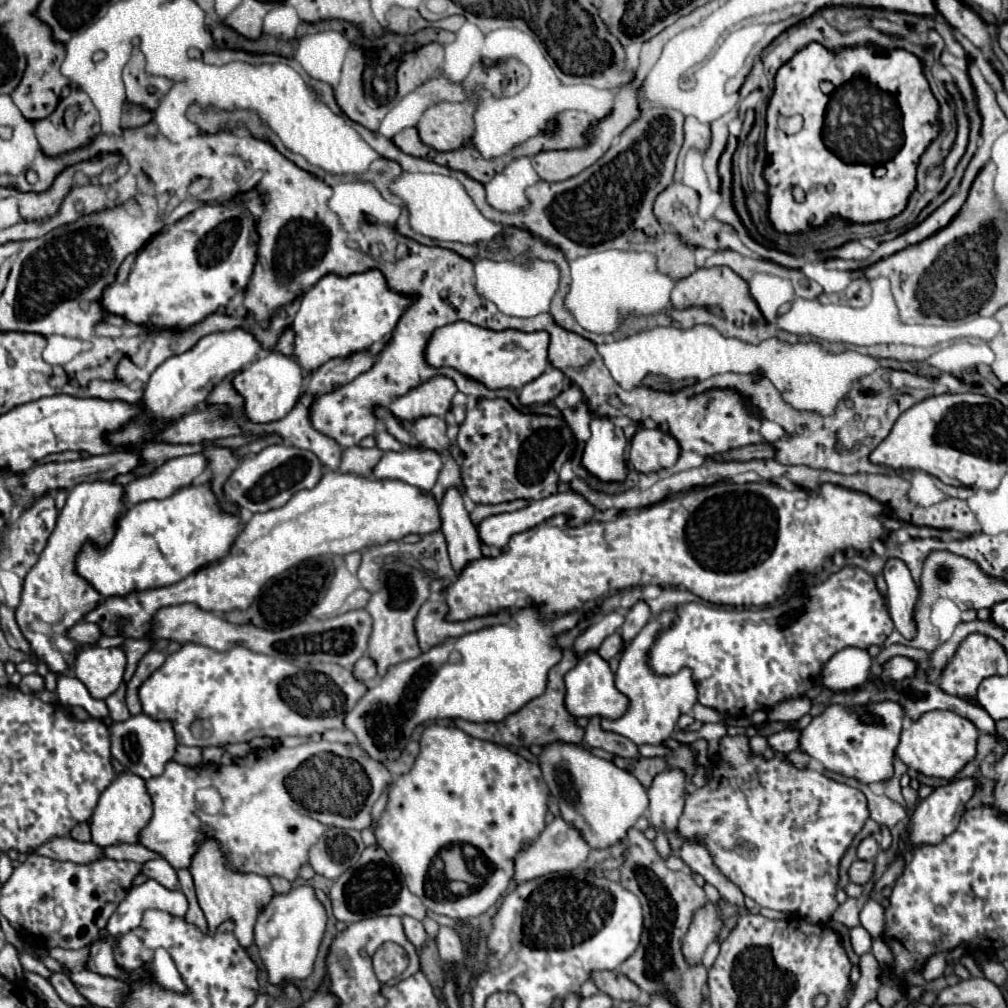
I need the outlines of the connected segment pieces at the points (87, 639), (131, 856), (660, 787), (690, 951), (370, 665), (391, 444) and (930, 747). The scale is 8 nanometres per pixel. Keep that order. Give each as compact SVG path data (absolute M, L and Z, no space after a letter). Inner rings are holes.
M77 622L75 626L71 626L67 630L67 636L71 640L75 640L77 644L95 644L101 638L101 630L97 624L89 624L89 622Z
M115 844L115 846L101 848L101 852L103 852L103 856L107 856L111 860L133 860L133 862L139 862L139 864L157 858L155 852L147 850L141 844Z
M665 770L653 778L653 784L647 788L649 796L649 822L653 828L661 830L673 854L679 858L679 850L683 846L677 836L677 820L683 812L685 802L685 776L681 770Z
M707 902L705 906L699 906L693 912L691 924L681 938L681 952L689 966L701 964L701 958L707 950L707 946L717 938L719 930L723 926L723 920L719 916L719 906L713 902Z
M363 656L363 658L361 658L357 664L355 664L353 674L355 674L359 680L363 680L363 682L367 682L367 680L375 678L375 676L377 676L375 662L373 662L369 656Z
M381 430L381 432L377 432L377 446L381 448L381 450L385 450L385 452L389 452L389 450L401 450L401 448L405 448L399 440L395 440L393 436L389 436L389 432L385 432L385 430Z
M933 710L911 722L909 728L901 730L901 742L897 746L897 758L903 760L909 768L917 770L923 776L937 776L951 780L973 756L977 748L977 728L969 724L963 716L957 716L949 710Z

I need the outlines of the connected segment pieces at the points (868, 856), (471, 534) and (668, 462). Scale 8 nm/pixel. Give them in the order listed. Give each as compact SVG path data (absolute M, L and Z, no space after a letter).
M867 836L867 838L857 846L857 856L859 856L861 860L873 860L873 858L877 856L877 852L879 852L879 844L877 844L877 840L871 838L871 836Z
M447 488L441 498L441 532L447 538L449 558L453 568L461 572L461 568L475 558L481 558L481 544L477 530L465 510L463 494L457 488Z
M639 428L631 438L629 462L637 472L655 472L673 468L679 458L679 442L661 428Z

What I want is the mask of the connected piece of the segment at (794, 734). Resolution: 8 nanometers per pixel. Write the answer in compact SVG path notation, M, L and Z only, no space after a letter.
M789 728L789 730L783 730L783 732L777 732L773 736L769 736L769 746L775 750L775 752L793 752L799 748L799 736L801 736L801 730L795 730L795 728Z

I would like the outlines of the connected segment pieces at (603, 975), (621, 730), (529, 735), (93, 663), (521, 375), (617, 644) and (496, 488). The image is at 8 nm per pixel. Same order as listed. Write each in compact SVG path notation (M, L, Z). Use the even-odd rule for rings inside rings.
M613 970L613 972L591 972L591 980L595 982L595 986L609 994L613 1000L639 1000L641 990L637 988L637 984L633 984L625 974Z
M663 610L657 614L651 622L645 624L645 628L629 642L629 646L623 650L623 658L619 662L619 668L615 672L617 688L631 700L629 710L617 718L617 720L603 720L601 726L609 732L617 732L625 738L631 738L637 746L641 744L661 744L663 740L671 738L675 724L681 714L689 714L693 704L697 702L697 690L691 680L691 670L681 668L681 672L673 676L661 676L651 670L649 666L649 650L657 636L667 630L677 618L675 610Z
M585 614L585 618L571 630L559 634L555 638L555 644L557 648L563 652L563 658L559 664L555 664L549 672L549 678L547 678L547 688L541 696L533 698L531 702L527 702L523 708L519 708L517 712L509 714L505 720L501 722L485 722L485 724L477 724L477 722L467 722L467 720L453 720L457 724L457 728L461 728L463 732L469 732L469 736L481 736L481 740L493 740L495 744L505 744L505 746L513 746L513 748L529 748L531 744L551 744L551 742L557 742L557 740L569 740L573 744L579 744L583 742L583 734L585 734L585 728L577 726L575 724L575 718L567 712L565 708L565 684L563 684L563 676L565 672L569 672L575 664L577 664L577 654L573 650L573 644L575 644L575 638L579 634L585 632L587 626L591 626L593 618L589 614Z
M91 646L77 654L75 676L87 686L93 698L105 700L119 688L125 664L127 658L121 648Z
M453 322L437 332L433 332L427 348L425 358L431 366L453 366L465 376L473 376L475 380L483 382L487 388L521 388L541 376L549 368L547 358L549 348L549 334L539 332L521 332L521 330L491 330L481 328L469 322Z
M615 632L615 634L607 636L605 642L599 646L599 654L601 654L605 660L611 660L615 654L619 654L619 652L623 650L623 646L625 646L625 642L623 642L621 634Z
M505 398L479 400L473 408L467 408L467 416L459 426L457 448L463 454L461 458L461 484L465 496L475 504L501 504L517 498L539 500L557 492L557 480L561 466L569 460L571 448L575 444L575 434L569 424L555 416L543 414L523 414L513 408Z

